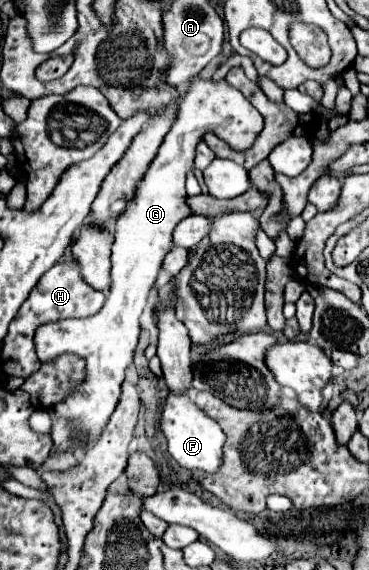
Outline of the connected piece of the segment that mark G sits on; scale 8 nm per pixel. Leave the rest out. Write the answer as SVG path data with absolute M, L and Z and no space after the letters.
M200 76L192 80L186 96L180 102L174 126L166 134L156 158L150 162L146 174L138 182L134 198L130 198L124 212L116 220L116 240L112 246L112 288L106 296L106 304L94 316L50 322L40 326L36 332L34 342L42 364L54 362L64 352L72 352L86 362L84 382L48 410L52 418L50 454L76 454L84 446L96 444L120 400L120 386L124 382L126 368L134 360L134 350L140 336L138 318L146 306L148 292L158 278L164 256L174 246L172 232L176 224L192 214L186 202L188 194L184 182L186 174L194 170L196 144L206 132L214 132L234 150L244 152L254 144L260 126L260 112L244 98L240 90L232 88L224 80L204 82Z

